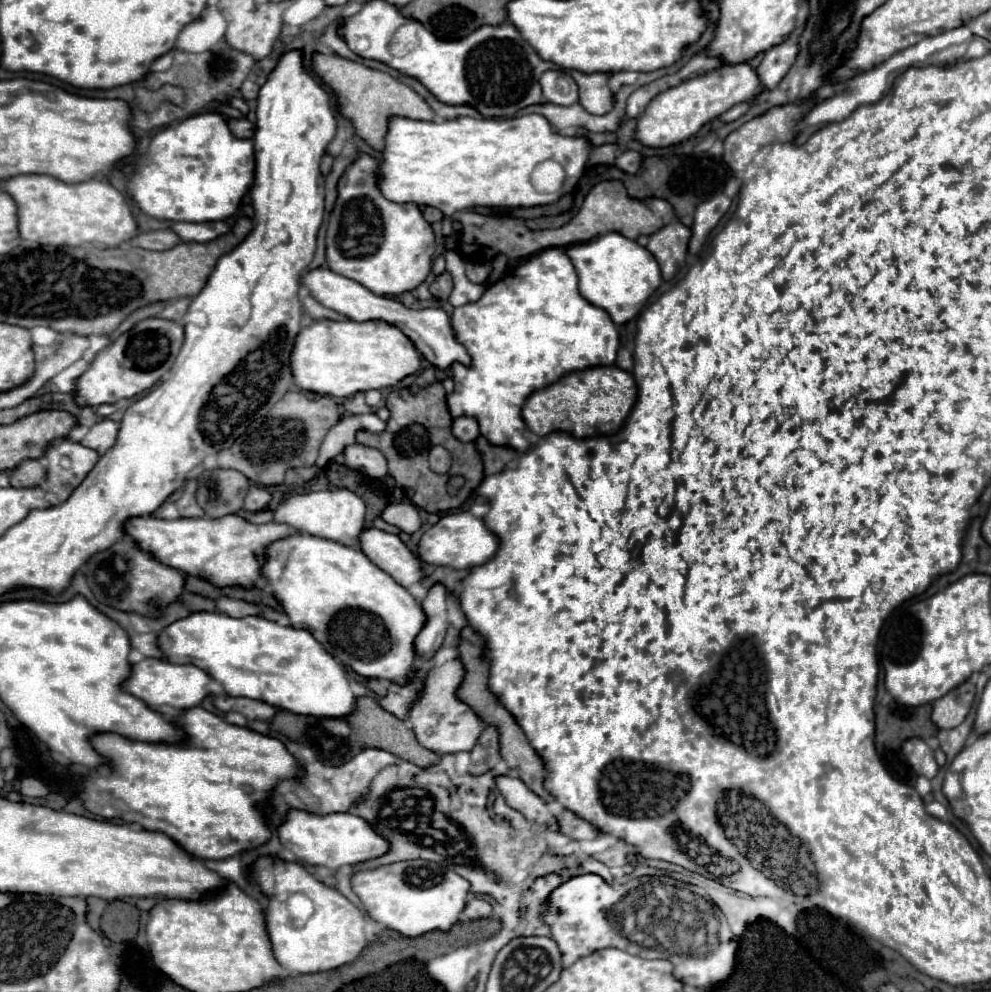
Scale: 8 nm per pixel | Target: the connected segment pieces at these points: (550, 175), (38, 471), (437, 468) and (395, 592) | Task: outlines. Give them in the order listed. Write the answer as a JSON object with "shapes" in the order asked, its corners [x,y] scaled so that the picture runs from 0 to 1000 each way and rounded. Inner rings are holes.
{"shapes":[[[[475,108],[475,112],[477,112],[475,116],[459,116],[457,120],[443,120],[439,116],[439,112],[437,112],[437,122],[417,122],[417,120],[409,120],[409,118],[397,118],[393,122],[393,134],[391,134],[391,140],[388,140],[388,150],[384,154],[384,174],[382,174],[382,191],[384,191],[384,195],[393,203],[399,203],[399,205],[413,205],[415,203],[415,205],[421,205],[421,207],[441,209],[448,217],[446,236],[447,239],[450,239],[457,235],[455,220],[457,215],[461,215],[461,213],[467,213],[467,211],[473,211],[473,209],[542,209],[542,207],[554,207],[554,205],[564,203],[566,197],[576,195],[580,191],[580,186],[588,178],[590,166],[592,166],[596,150],[598,150],[598,144],[592,138],[566,136],[556,128],[556,124],[552,120],[548,120],[548,116],[542,116],[542,114],[528,116],[528,118],[518,118],[518,120],[498,120],[487,118],[477,108]],[[559,189],[568,189],[568,191],[566,191],[566,195],[560,195]]],[[[27,463],[9,477],[9,483],[11,491],[39,491],[43,487],[43,479],[47,479],[43,467],[37,463]]],[[[437,451],[433,459],[433,469],[439,477],[451,477],[453,475],[453,457],[447,451]]],[[[296,537],[290,543],[277,545],[269,551],[265,582],[273,590],[277,602],[288,612],[294,630],[318,640],[318,644],[332,658],[336,658],[342,666],[354,670],[358,678],[372,684],[393,684],[405,693],[415,689],[415,680],[419,676],[417,668],[421,664],[417,648],[419,640],[423,640],[423,636],[427,634],[431,620],[427,612],[419,606],[419,602],[388,576],[378,572],[370,564],[370,559],[366,559],[366,555],[310,537]]]]}

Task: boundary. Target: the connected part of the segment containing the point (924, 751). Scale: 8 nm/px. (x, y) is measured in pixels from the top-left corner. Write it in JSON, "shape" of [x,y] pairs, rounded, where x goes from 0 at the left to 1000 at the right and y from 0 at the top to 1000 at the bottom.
{"shape":[[[925,743],[915,745],[911,749],[911,761],[915,763],[917,771],[925,781],[933,781],[935,785],[941,785],[946,781],[948,773],[943,769],[941,755],[931,745],[925,745]]]}

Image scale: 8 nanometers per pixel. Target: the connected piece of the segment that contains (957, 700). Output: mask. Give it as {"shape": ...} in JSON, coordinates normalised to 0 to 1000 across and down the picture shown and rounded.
{"shape":[[[974,686],[966,695],[958,697],[954,703],[946,705],[941,709],[941,729],[948,735],[962,735],[972,729],[976,719],[980,717],[984,707],[984,691],[980,686]]]}

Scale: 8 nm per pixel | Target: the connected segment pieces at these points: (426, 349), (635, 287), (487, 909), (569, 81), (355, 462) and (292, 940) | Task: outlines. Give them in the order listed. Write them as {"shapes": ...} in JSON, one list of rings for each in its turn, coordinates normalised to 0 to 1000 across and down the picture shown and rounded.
{"shapes":[[[[322,269],[322,271],[310,273],[304,279],[304,287],[308,287],[312,291],[312,295],[322,305],[326,305],[332,311],[338,311],[340,316],[348,318],[350,322],[356,322],[356,324],[384,322],[384,324],[391,324],[395,328],[401,328],[419,346],[419,350],[423,352],[423,356],[435,368],[439,368],[445,374],[453,374],[455,366],[467,366],[469,370],[475,370],[475,360],[471,358],[471,352],[459,342],[453,318],[447,311],[443,311],[443,309],[415,311],[415,309],[407,307],[405,303],[399,303],[397,299],[382,299],[382,297],[374,295],[372,291],[368,291],[366,287],[358,285],[356,281],[340,277],[334,271],[330,271],[330,269]]],[[[613,235],[594,245],[576,247],[570,251],[584,277],[584,295],[600,309],[608,309],[621,328],[641,322],[659,293],[667,287],[667,273],[661,259],[641,243]]],[[[475,904],[475,906],[471,908],[471,914],[469,914],[469,918],[467,918],[467,924],[471,924],[471,926],[489,926],[489,924],[493,924],[495,920],[497,920],[495,910],[491,910],[491,908],[487,908],[487,906],[481,906],[481,904]]],[[[566,70],[550,72],[546,78],[546,88],[554,104],[578,106],[584,102],[584,88],[572,72],[566,72]]],[[[352,449],[346,457],[350,471],[366,475],[374,483],[384,483],[391,479],[391,463],[386,463],[384,455],[378,455],[368,449]]],[[[265,864],[255,872],[255,880],[261,898],[271,906],[269,941],[275,951],[275,961],[292,981],[334,979],[358,969],[372,955],[372,947],[368,945],[368,922],[340,896],[320,888],[306,872]]]]}

